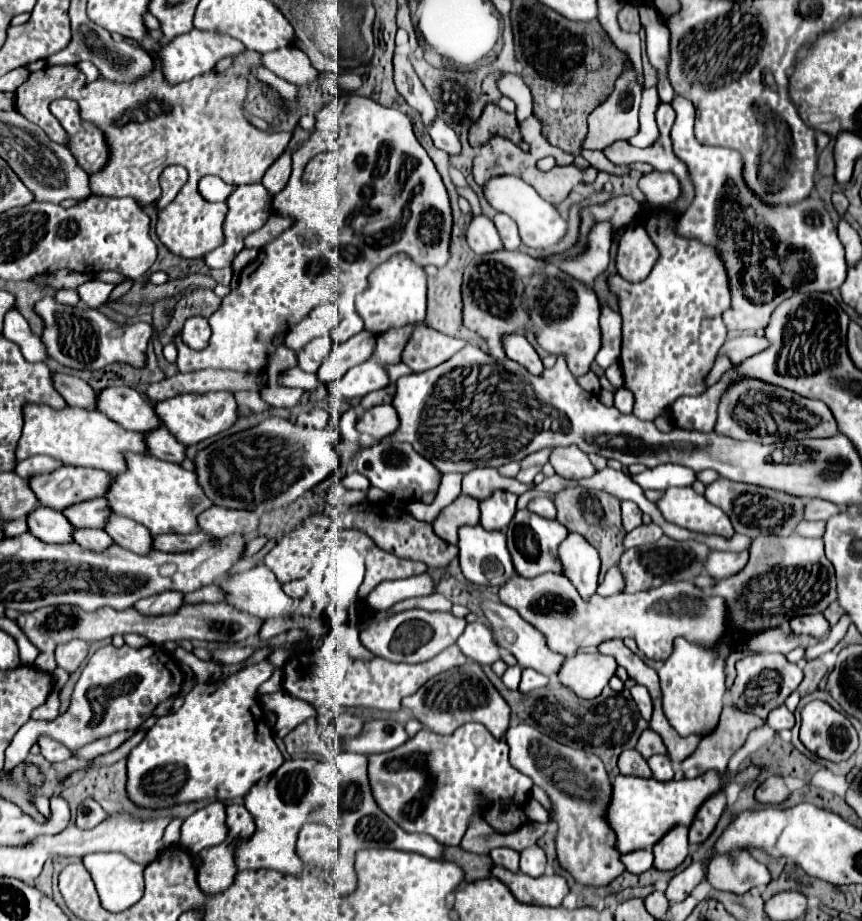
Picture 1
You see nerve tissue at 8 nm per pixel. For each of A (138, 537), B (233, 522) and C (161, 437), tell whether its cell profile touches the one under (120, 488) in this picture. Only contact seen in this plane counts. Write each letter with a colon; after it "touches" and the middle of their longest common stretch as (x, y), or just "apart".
A: touches (135, 521)
B: touches (201, 513)
C: touches (163, 459)

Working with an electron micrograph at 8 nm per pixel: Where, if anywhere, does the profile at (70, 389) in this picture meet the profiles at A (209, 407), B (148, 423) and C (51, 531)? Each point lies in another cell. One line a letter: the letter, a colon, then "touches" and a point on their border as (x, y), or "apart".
A: apart
B: touches (96, 400)
C: apart

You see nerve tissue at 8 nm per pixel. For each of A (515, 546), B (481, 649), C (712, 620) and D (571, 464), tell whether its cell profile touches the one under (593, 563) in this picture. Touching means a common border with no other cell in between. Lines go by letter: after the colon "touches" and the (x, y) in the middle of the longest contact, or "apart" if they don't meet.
A: touches (559, 554)
B: apart
C: touches (577, 589)
D: apart

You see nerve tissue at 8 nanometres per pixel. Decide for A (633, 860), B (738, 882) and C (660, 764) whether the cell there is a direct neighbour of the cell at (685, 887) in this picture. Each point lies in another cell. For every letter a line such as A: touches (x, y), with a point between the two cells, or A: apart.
A: apart
B: touches (706, 869)
C: apart

